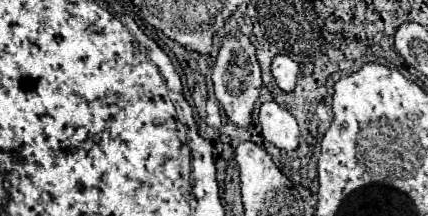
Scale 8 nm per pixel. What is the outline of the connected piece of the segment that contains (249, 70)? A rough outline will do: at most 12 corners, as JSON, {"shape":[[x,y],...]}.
{"shape":[[225,37],[213,65],[215,97],[249,127],[261,93],[255,47]]}

